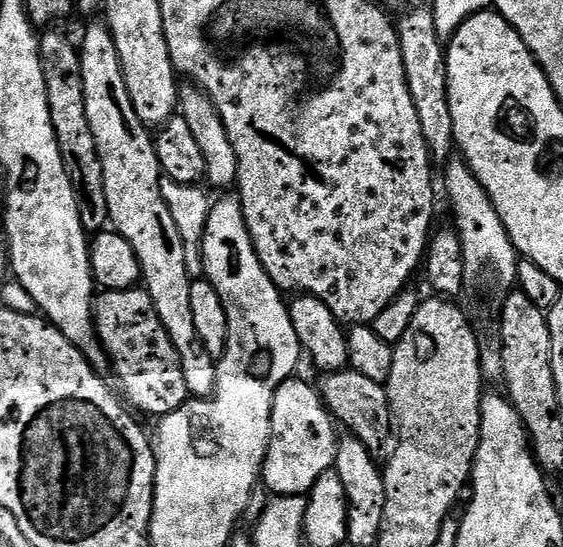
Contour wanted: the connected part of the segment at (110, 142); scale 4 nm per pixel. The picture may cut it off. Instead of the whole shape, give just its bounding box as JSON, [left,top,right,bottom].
[79,22,217,398]

